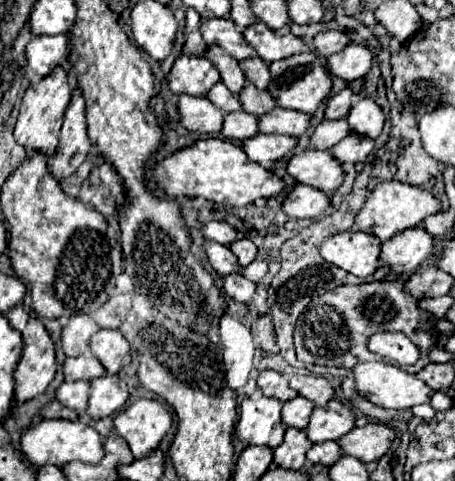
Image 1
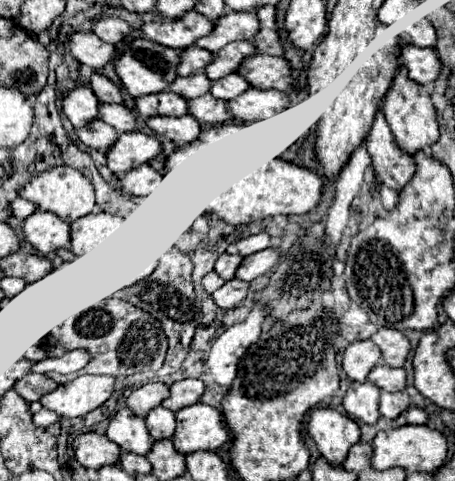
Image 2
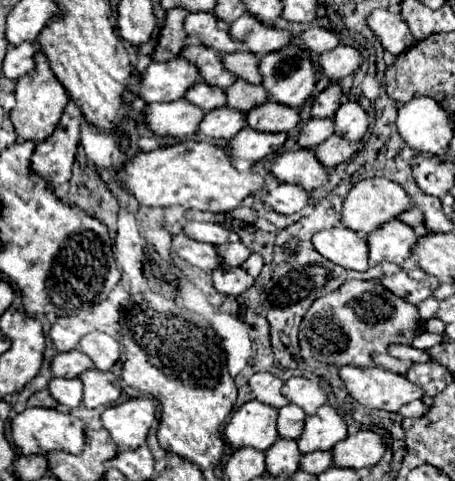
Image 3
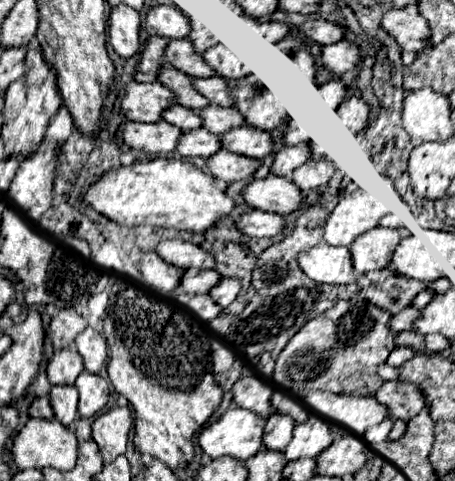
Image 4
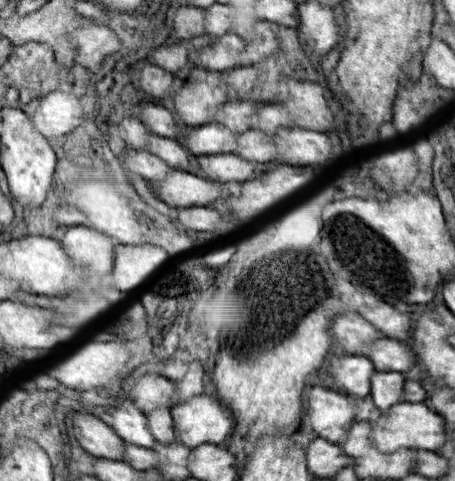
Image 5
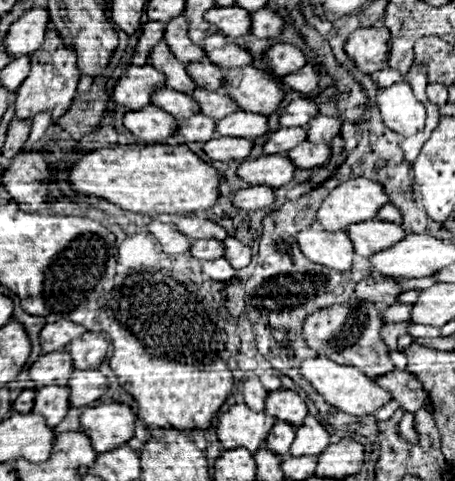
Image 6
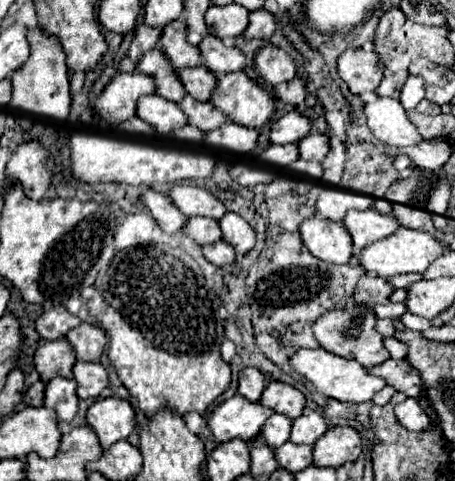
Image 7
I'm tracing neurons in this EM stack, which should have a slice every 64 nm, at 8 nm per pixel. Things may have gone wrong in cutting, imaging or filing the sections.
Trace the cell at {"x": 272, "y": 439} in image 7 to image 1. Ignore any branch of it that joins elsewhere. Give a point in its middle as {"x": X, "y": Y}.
{"x": 296, "y": 414}

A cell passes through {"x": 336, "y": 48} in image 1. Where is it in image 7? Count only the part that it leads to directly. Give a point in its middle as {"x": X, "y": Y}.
{"x": 273, "y": 65}

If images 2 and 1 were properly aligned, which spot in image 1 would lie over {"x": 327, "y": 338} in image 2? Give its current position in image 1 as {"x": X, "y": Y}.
{"x": 140, "y": 330}

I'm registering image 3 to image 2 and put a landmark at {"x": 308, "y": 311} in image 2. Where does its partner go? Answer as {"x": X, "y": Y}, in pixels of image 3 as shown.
{"x": 157, "y": 310}

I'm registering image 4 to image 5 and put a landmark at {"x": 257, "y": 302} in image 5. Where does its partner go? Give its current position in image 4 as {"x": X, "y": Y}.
{"x": 166, "y": 337}

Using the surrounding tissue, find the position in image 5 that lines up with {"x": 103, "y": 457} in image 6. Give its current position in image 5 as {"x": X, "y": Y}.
{"x": 340, "y": 449}

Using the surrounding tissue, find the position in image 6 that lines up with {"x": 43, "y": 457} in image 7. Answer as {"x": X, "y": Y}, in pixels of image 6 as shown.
{"x": 26, "y": 461}

